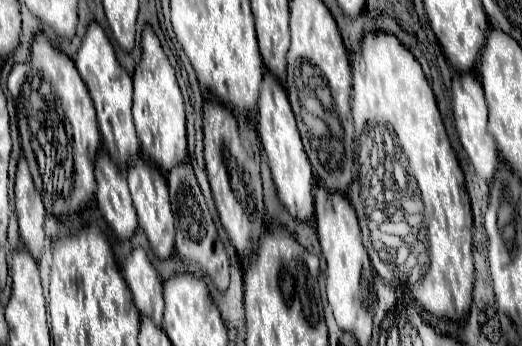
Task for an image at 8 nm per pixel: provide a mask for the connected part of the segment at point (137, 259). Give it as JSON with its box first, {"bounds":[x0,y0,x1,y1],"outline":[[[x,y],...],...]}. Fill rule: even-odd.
{"bounds":[123,248,163,328],"outline":[[[135,248],[125,266],[123,266],[123,278],[133,294],[133,302],[141,316],[147,316],[153,320],[155,326],[161,328],[163,322],[163,286],[161,278],[151,266],[147,254],[143,248]]]}

